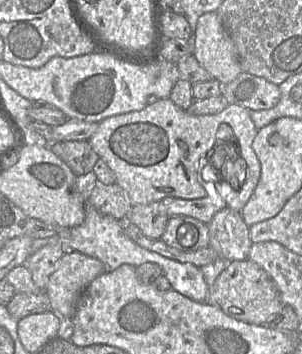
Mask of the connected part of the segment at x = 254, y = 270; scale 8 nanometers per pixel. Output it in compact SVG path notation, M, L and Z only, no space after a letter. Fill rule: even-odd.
M250 259L228 262L213 286L209 288L207 301L219 307L225 314L255 325L271 322L284 306L271 277Z

